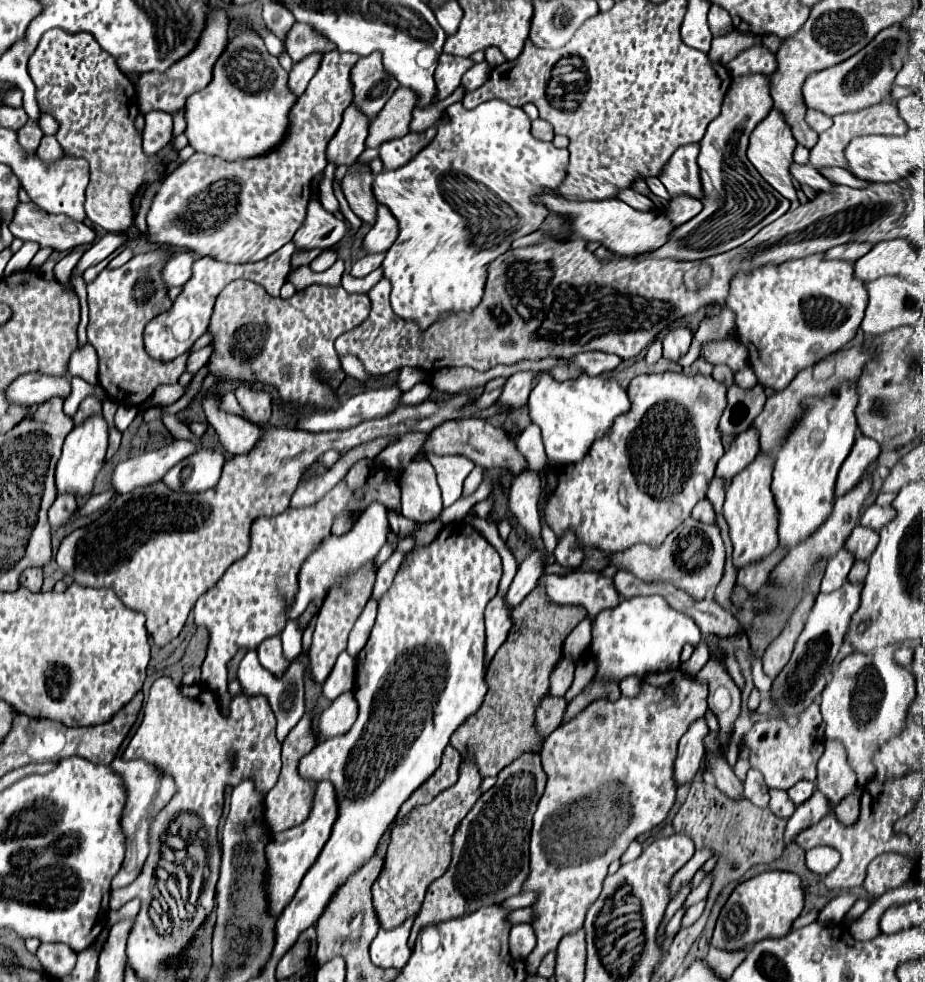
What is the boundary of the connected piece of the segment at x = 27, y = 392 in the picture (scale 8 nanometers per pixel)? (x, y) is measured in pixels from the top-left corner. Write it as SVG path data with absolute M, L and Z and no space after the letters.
M27 373L9 385L7 399L19 405L37 405L53 397L67 399L71 393L71 379L67 375L51 377L43 373Z

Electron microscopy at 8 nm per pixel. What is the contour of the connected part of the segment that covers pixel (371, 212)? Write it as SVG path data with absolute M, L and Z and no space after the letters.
M359 159L353 163L353 167L349 167L347 175L341 181L343 193L351 209L365 223L373 223L377 217L377 201L373 199L371 185L373 185L373 173L369 169L369 163L361 163Z

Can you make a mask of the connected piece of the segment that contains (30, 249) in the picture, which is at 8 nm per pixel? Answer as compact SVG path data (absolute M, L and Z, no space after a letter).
M23 243L23 247L11 257L11 261L7 263L5 267L5 275L11 275L13 271L21 271L21 269L27 269L29 261L35 257L35 253L39 251L37 243Z

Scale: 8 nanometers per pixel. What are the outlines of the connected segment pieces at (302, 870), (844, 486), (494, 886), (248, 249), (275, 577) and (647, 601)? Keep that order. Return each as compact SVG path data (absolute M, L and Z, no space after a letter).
M319 781L317 793L315 793L315 803L309 819L301 825L297 825L291 831L283 833L273 833L269 845L267 845L267 859L269 859L269 869L267 869L267 893L269 893L269 911L273 915L279 915L287 903L293 899L301 879L309 871L309 867L317 861L317 855L325 847L333 823L337 819L337 795L335 787L329 781Z
M861 433L857 435L849 457L845 459L845 463L839 471L835 499L849 493L849 489L853 489L863 479L865 471L873 465L873 461L879 457L879 453L881 453L881 449L877 447L877 443L873 443L873 439L861 435Z
M525 753L497 775L495 787L481 795L453 837L453 861L449 871L427 889L423 907L408 939L412 950L421 927L473 913L483 905L483 899L485 905L493 905L521 893L529 875L529 835L533 813L543 795L545 781L547 775L541 767L541 759Z
M329 51L323 55L321 67L309 81L305 93L299 97L291 111L289 135L283 147L267 155L265 159L247 159L241 163L229 163L213 155L195 153L179 169L175 169L159 187L153 205L149 209L149 243L189 249L201 257L213 257L221 263L255 263L267 259L285 243L289 243L295 231L303 225L307 205L311 201L313 175L321 173L327 165L327 143L341 125L343 111L353 103L353 85L349 79L351 67L359 61L353 53Z
M341 479L321 501L301 509L287 509L277 517L259 517L253 523L249 553L233 563L225 575L195 603L195 623L205 625L211 633L207 657L203 661L201 683L217 691L219 705L223 713L229 711L229 693L225 681L225 665L240 648L257 649L267 637L279 635L287 623L285 619L285 599L297 591L297 567L301 559L321 543L321 539L331 535L333 519L345 509L353 497L351 489L345 487Z
M653 595L653 597L633 597L625 599L619 607L601 611L593 623L593 641L591 641L591 653L595 661L599 663L597 669L597 679L613 679L621 681L629 675L639 675L644 677L647 673L669 671L669 667L679 667L679 655L685 643L699 643L701 641L701 631L695 625L695 621L681 613L675 611L663 597Z

